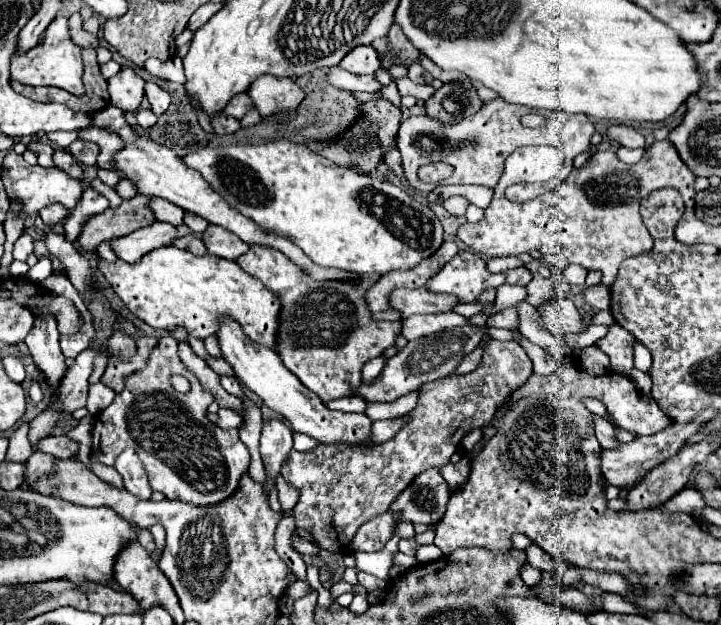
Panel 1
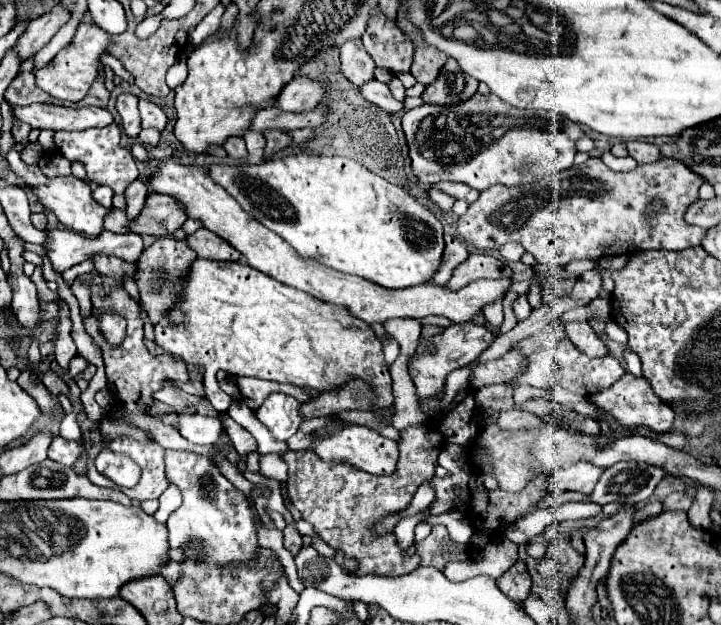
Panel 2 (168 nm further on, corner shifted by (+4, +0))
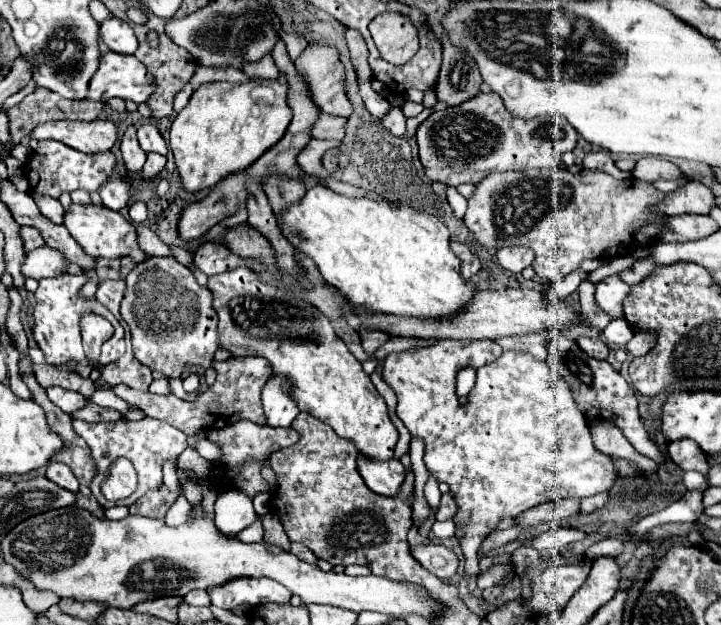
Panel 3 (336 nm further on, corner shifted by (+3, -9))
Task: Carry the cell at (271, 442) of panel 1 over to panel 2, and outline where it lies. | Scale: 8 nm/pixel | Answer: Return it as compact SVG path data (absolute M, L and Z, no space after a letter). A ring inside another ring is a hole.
M269 394L257 410L257 418L269 428L275 440L289 440L305 420L301 416L301 406L303 404L293 396Z

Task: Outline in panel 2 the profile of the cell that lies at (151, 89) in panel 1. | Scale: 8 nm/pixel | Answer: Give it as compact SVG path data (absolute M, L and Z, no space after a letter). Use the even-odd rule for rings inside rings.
M139 100L139 112L141 112L141 126L143 128L157 128L157 130L163 130L165 122L167 122L167 116L165 112L151 100Z

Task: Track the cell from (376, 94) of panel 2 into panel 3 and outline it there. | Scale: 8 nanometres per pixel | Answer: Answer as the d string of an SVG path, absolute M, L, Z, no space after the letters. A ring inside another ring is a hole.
M392 107L392 109L388 111L388 115L386 115L386 119L382 121L382 125L384 125L394 137L404 139L404 135L406 135L406 117L402 115L402 109Z

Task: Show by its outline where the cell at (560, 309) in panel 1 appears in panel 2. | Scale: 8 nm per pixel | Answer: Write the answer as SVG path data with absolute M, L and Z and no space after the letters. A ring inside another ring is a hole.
M581 320L581 322L569 322L569 340L587 356L597 358L597 356L607 356L609 348L605 342L593 332L593 328Z

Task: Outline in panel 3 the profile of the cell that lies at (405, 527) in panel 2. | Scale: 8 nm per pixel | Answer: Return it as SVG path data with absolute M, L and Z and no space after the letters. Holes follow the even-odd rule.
M428 473L428 481L426 481L426 485L424 485L424 497L426 497L426 501L428 501L434 509L438 509L440 491L438 491L438 481L436 481L436 477L434 477L432 473Z

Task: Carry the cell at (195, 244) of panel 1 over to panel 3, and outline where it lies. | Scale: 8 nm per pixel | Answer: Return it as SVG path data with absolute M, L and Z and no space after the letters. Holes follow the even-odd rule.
M150 257L146 263L136 265L126 277L120 313L132 331L134 357L150 367L150 371L164 373L166 377L180 377L184 365L202 365L208 369L214 351L220 347L212 295L176 259Z

